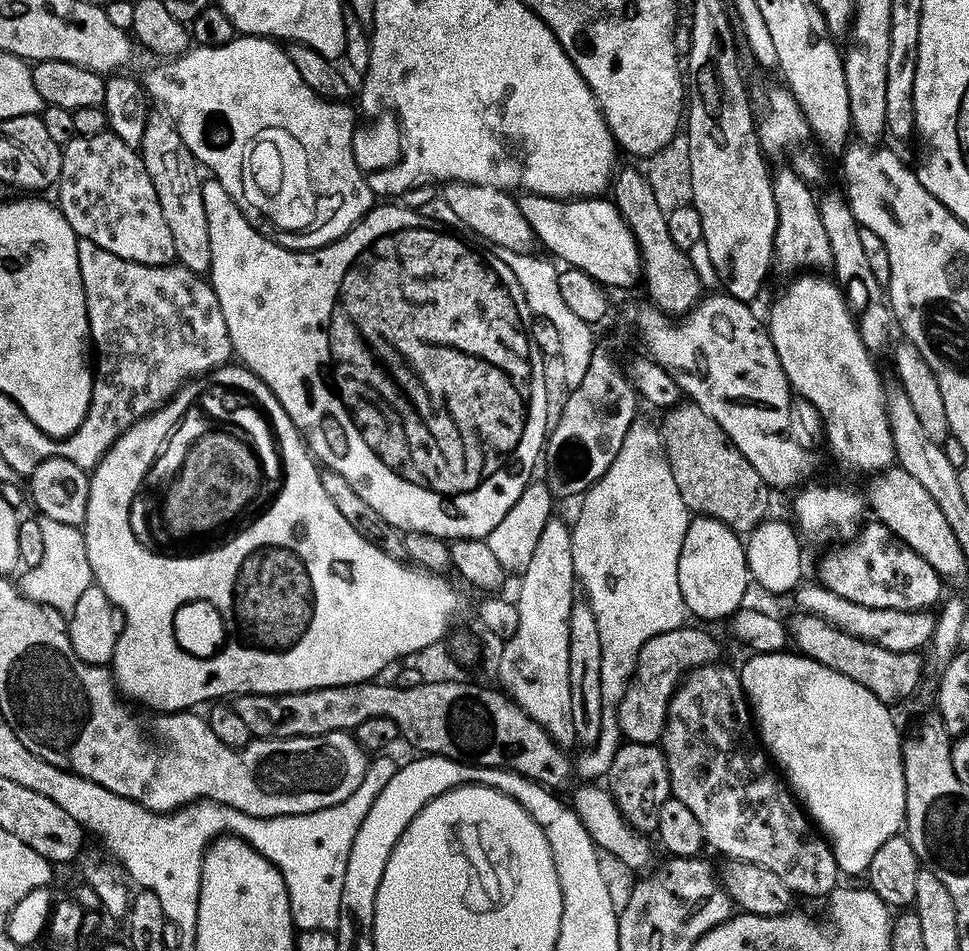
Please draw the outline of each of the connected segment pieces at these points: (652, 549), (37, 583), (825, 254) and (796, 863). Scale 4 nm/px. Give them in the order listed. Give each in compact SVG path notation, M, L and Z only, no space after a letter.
M643 418L632 423L630 434L623 443L622 450L615 453L613 464L607 465L604 477L597 484L589 487L583 497L584 505L580 508L580 517L572 528L572 553L574 570L579 587L586 595L586 603L594 610L598 618L598 634L602 636L602 702L604 703L604 721L600 743L577 759L575 771L585 776L585 781L600 782L609 775L614 766L614 758L622 747L620 718L617 712L632 676L636 672L635 659L612 660L615 652L632 652L638 654L654 638L667 632L685 627L686 609L682 598L682 586L678 582L678 562L682 558L682 546L686 542L688 528L693 517L686 502L682 502L682 492L667 459L663 455L663 439Z
M41 519L45 553L38 566L27 569L19 577L18 587L21 593L36 604L45 604L70 618L79 600L95 583L93 570L86 547L85 533L79 527Z
M791 170L776 172L772 184L778 210L775 259L779 266L781 264L791 274L800 274L805 270L816 274L827 273L834 262L834 250L830 250L826 226L822 226L820 200L812 193L813 185Z
M717 662L695 668L685 676L684 683L676 691L676 697L670 702L662 747L664 757L668 759L673 797L681 800L690 814L698 818L705 841L709 845L713 844L726 856L724 858L772 868L780 873L782 879L791 879L791 887L799 895L801 892L804 896L828 898L837 891L836 879L841 879L842 873L836 865L836 856L827 839L808 840L809 817L802 811L785 781L774 771L770 757L754 731L754 713L737 669L727 668L724 662Z

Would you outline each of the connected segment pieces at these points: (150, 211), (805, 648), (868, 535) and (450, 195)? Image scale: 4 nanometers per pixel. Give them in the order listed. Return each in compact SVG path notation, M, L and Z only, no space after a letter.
M111 132L77 137L64 149L62 174L58 185L58 207L66 222L81 240L94 242L126 262L151 268L177 263L174 237L162 214L158 190L150 182L144 157Z
M808 613L800 614L792 624L790 622L790 636L801 655L858 682L887 704L908 699L922 680L924 664L926 668L925 659L923 662L919 653L890 651L874 643L866 643L840 628L834 628L820 616Z
M865 523L848 540L849 544L834 549L821 562L819 583L838 594L838 598L846 598L858 606L907 612L935 609L945 595L946 584L934 566L930 566L922 554L910 550L910 546L906 546L906 542L902 542L902 538L894 535L884 524L871 523Z
M473 184L443 185L442 199L460 219L464 228L468 227L476 236L481 236L485 245L505 252L527 252L537 247L538 241L530 223L523 217L517 197L507 192L500 192L496 188L483 188Z

